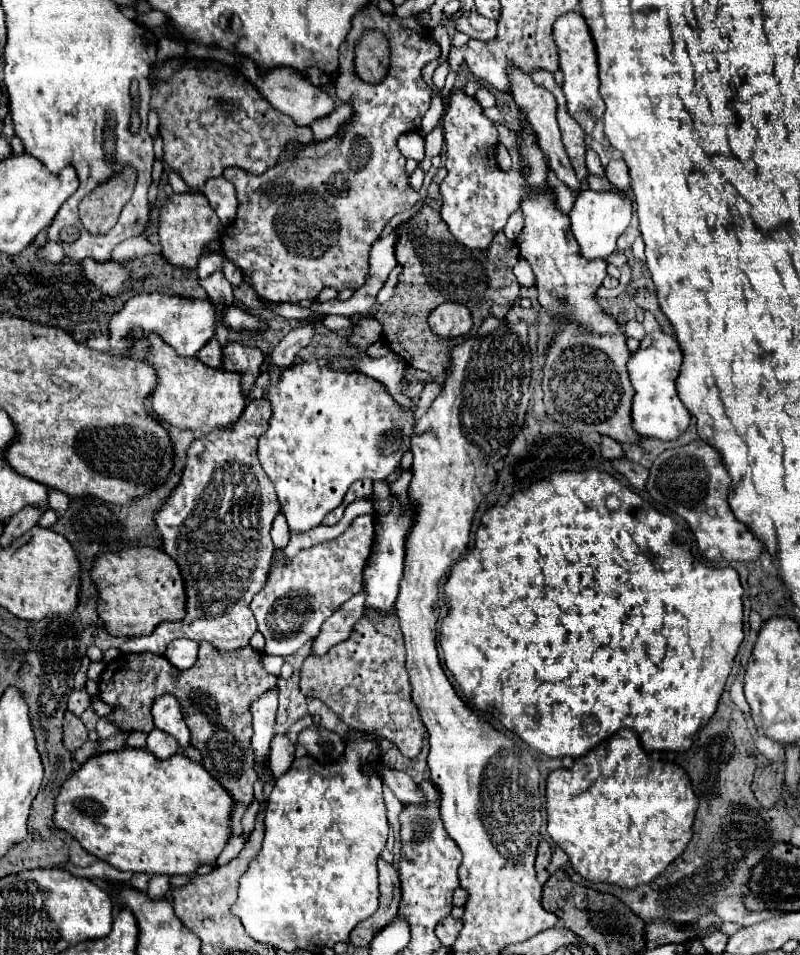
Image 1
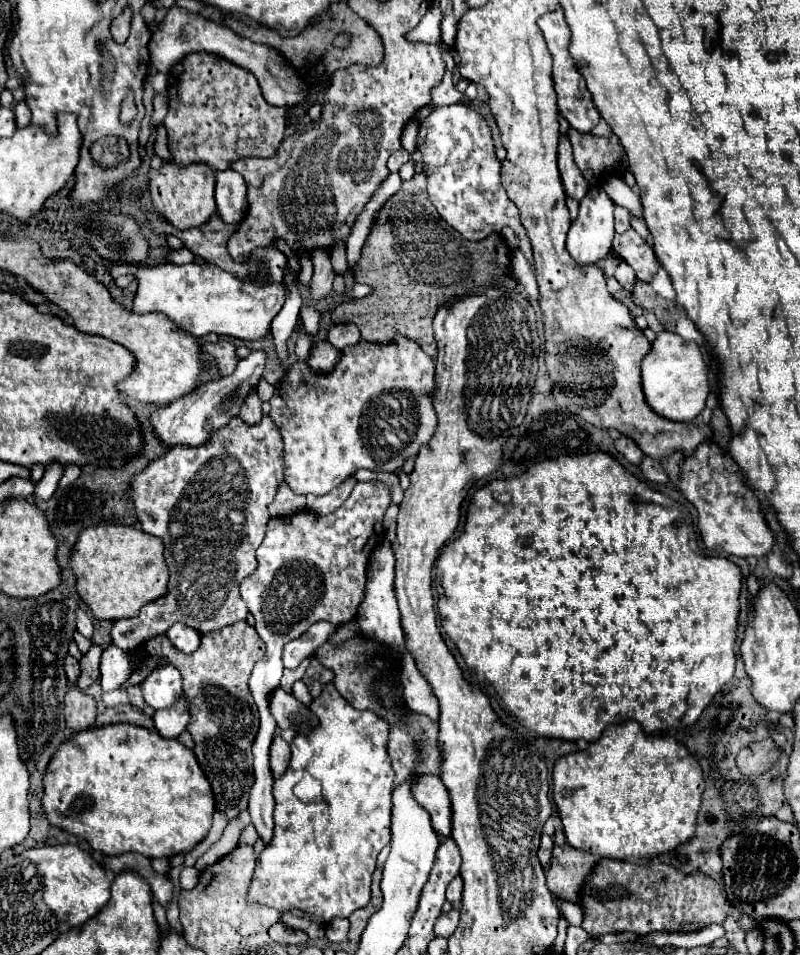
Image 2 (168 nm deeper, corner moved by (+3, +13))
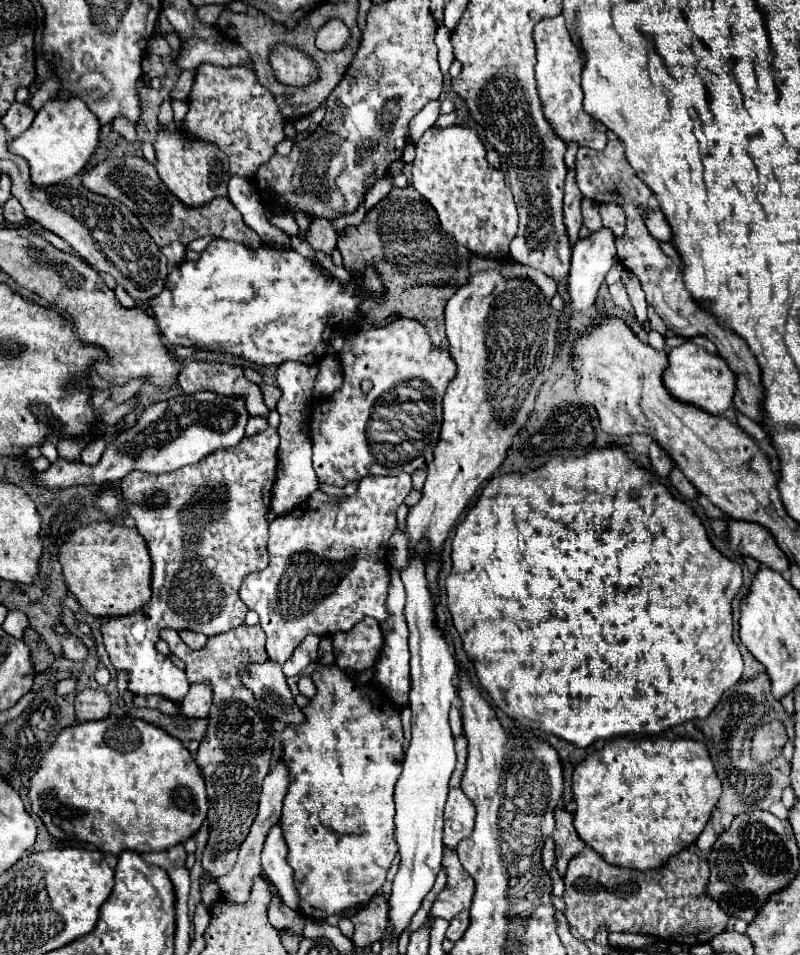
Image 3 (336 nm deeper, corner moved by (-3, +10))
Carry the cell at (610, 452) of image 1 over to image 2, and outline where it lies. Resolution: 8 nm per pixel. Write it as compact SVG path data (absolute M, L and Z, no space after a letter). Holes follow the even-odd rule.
M623 437L623 439L619 439L619 441L615 441L615 447L617 447L617 451L619 453L623 453L633 465L641 465L641 461L643 461L643 457L645 457L645 453L635 445L635 441L633 439L629 439L629 437Z

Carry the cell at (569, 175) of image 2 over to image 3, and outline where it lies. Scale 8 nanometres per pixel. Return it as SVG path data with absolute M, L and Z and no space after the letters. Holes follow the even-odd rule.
M571 168L567 172L567 180L565 180L565 208L563 208L565 210L565 226L567 226L567 234L569 234L571 246L579 238L579 228L583 224L583 218L581 218L581 200L583 200L583 194L577 188L575 170Z

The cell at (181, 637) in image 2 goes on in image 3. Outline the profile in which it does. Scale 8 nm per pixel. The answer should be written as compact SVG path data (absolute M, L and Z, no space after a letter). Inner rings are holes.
M181 630L179 632L181 640L191 648L191 650L201 650L207 644L207 636L199 634L199 632L191 632L191 630Z

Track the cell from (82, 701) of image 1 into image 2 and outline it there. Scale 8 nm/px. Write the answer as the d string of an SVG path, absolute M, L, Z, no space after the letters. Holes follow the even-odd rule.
M71 655L65 657L65 673L67 673L67 679L69 679L71 685L73 685L73 683L77 681L77 677L79 677L79 661L77 661L75 657L71 657Z

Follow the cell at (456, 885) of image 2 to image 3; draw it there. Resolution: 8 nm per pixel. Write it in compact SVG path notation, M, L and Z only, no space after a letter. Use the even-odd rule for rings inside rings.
M445 850L443 866L447 870L447 886L437 896L437 900L433 904L433 910L431 910L431 916L453 920L455 914L459 914L461 910L469 910L469 906L471 906L473 880L463 870L463 866L459 864L457 852L447 852Z

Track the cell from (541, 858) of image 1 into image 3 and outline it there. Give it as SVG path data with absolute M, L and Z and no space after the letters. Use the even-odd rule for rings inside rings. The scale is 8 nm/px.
M547 838L545 846L543 846L543 866L547 872L551 872L555 866L555 842L553 842L553 838Z

